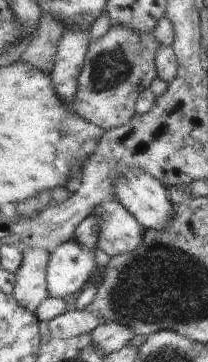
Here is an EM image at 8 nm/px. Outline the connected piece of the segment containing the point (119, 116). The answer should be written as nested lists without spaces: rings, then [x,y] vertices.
[[[166,16],[157,22],[153,32],[139,34],[125,26],[113,26],[98,40],[89,45],[84,68],[78,78],[75,110],[87,120],[106,131],[129,124],[137,114],[139,96],[158,76],[155,52],[159,46],[173,46],[175,29]]]

